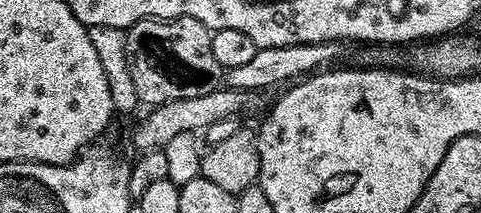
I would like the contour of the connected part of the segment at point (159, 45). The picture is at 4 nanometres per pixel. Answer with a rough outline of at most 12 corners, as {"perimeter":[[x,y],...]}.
{"perimeter":[[190,17],[129,28],[140,104],[222,88],[209,28]]}

